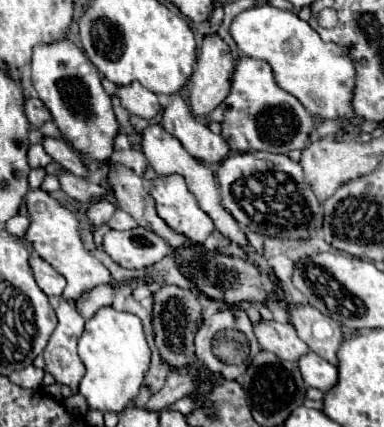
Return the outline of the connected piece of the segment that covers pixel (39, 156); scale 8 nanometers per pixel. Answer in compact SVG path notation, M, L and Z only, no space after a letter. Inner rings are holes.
M33 144L29 148L29 166L31 168L45 168L51 162L51 156L43 150L41 144Z

